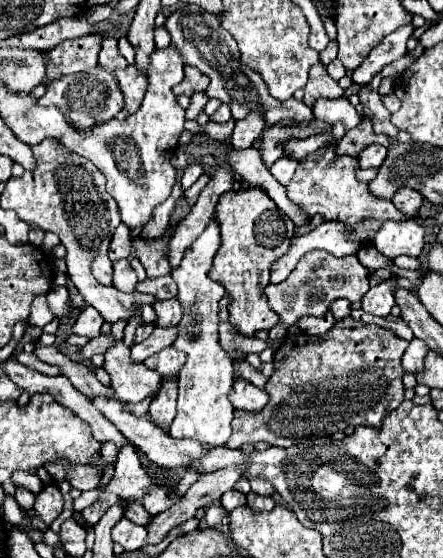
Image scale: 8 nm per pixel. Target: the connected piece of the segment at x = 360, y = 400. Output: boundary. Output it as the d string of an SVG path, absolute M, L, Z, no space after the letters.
M352 318L336 322L326 334L322 336L288 336L282 346L276 350L274 356L274 374L266 384L266 392L270 402L262 412L242 412L234 410L234 424L232 436L226 442L228 448L240 448L242 444L256 444L268 442L272 446L288 448L298 442L314 440L318 436L330 436L346 426L370 426L378 428L382 420L394 412L400 402L404 400L404 386L402 386L402 354L406 352L408 342L396 336L390 328L382 328L376 324L362 324Z

